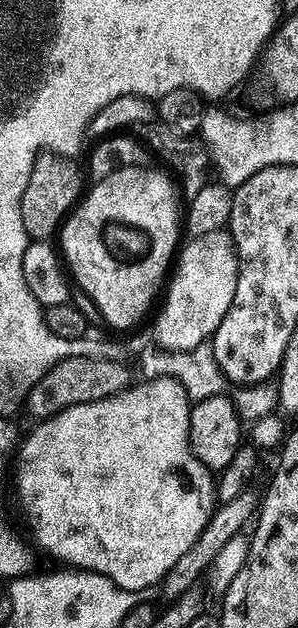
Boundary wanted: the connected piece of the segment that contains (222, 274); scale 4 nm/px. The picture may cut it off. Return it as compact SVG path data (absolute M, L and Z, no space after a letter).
M228 229L208 232L199 238L190 237L186 242L176 255L171 277L163 290L165 303L153 322L152 341L164 351L184 352L206 345L223 316L227 316L231 300L235 300L237 253Z

